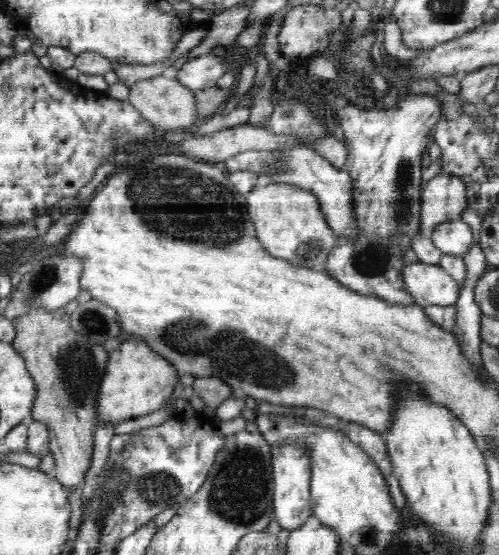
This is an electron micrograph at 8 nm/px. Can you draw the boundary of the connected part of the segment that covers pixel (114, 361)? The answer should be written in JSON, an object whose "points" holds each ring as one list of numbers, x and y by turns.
{"points":[[132,337,124,340,120,346,111,352,106,364,104,376,98,388,97,398,97,428,101,423,111,423,114,426,125,419,143,416,159,410,165,400,175,392,175,386,180,378,177,369,166,358,151,349,143,339]]}

